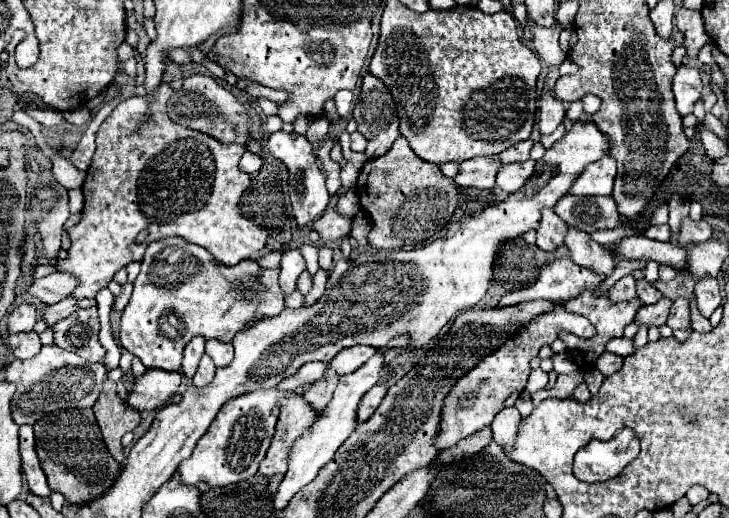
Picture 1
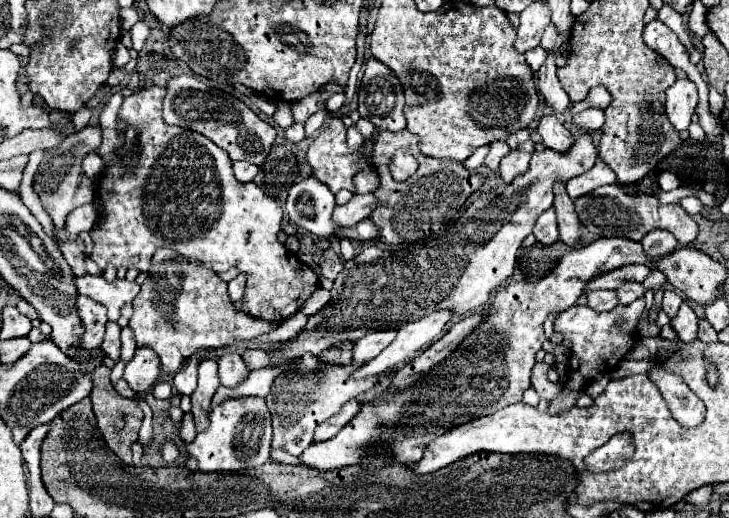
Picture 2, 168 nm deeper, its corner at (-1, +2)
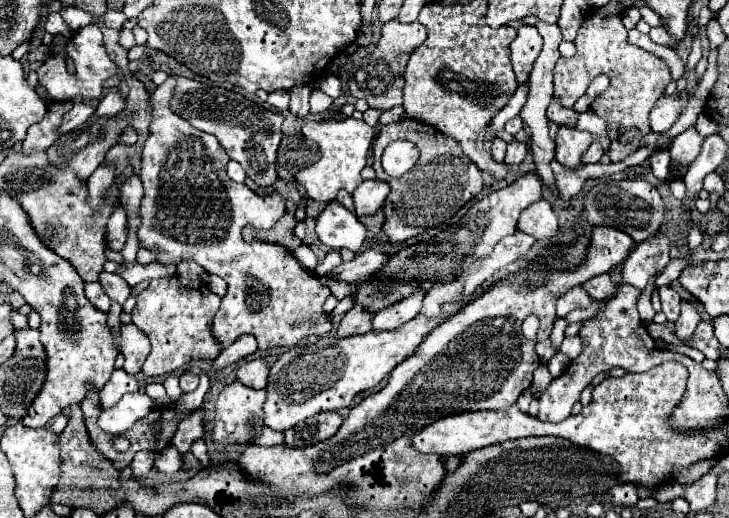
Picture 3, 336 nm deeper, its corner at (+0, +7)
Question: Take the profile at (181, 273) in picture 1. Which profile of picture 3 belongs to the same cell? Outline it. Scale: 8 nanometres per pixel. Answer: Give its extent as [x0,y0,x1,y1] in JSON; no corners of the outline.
[132,275,222,377]

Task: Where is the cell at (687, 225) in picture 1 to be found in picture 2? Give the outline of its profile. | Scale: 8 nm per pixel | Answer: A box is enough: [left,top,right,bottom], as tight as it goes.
[575,184,699,246]

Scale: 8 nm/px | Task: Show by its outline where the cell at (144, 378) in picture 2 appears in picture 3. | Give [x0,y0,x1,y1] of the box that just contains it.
[120,323,150,375]

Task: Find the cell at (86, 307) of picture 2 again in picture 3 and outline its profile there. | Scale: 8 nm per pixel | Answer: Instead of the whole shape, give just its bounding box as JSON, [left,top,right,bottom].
[84,281,110,313]

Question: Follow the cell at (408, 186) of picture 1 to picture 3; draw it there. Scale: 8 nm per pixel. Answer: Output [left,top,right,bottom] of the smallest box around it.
[372,119,484,243]

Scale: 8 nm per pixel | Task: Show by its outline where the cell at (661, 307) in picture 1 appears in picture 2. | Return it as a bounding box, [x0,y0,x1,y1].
[663,290,683,318]

